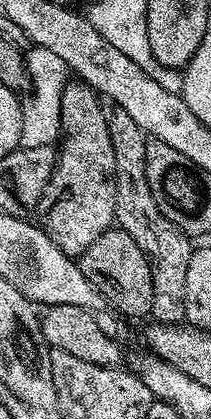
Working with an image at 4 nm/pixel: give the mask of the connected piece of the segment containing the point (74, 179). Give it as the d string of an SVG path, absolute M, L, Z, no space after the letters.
M85 84L71 85L62 95L62 125L66 138L50 183L40 203L46 215L40 219L46 234L64 253L80 256L92 243L115 225L116 155L112 153L112 136L107 111L98 107L99 95Z

